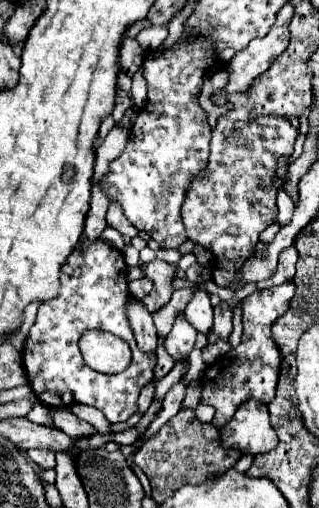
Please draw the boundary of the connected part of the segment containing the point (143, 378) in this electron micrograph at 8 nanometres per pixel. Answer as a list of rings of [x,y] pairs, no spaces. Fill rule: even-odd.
[[[81,235],[79,245],[61,265],[59,281],[61,295],[47,305],[41,305],[37,319],[29,331],[23,349],[23,365],[27,371],[29,385],[37,399],[53,409],[71,407],[75,403],[91,405],[99,409],[109,423],[123,423],[133,413],[137,413],[137,397],[143,385],[153,381],[155,359],[143,353],[133,339],[133,331],[125,319],[125,297],[127,297],[127,271],[125,259],[119,249],[109,247],[101,239],[87,239]],[[49,309],[49,311],[43,311]],[[87,329],[109,331],[125,339],[131,347],[131,363],[125,371],[117,375],[103,375],[93,371],[81,359],[77,347],[77,335]]]

